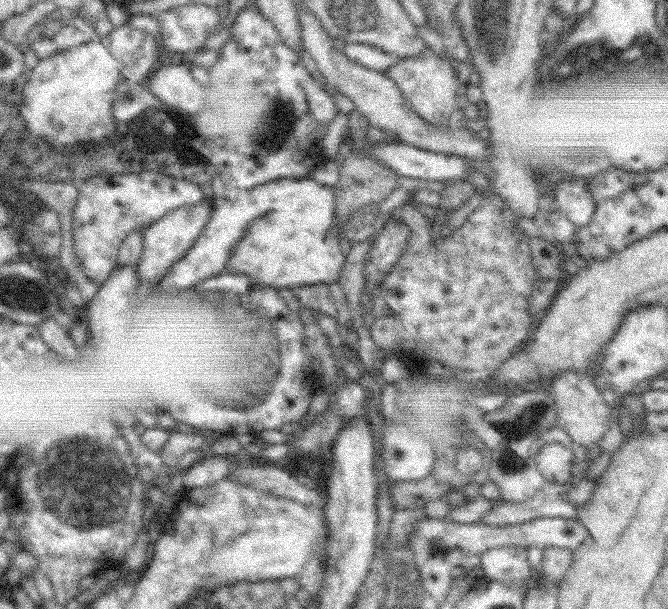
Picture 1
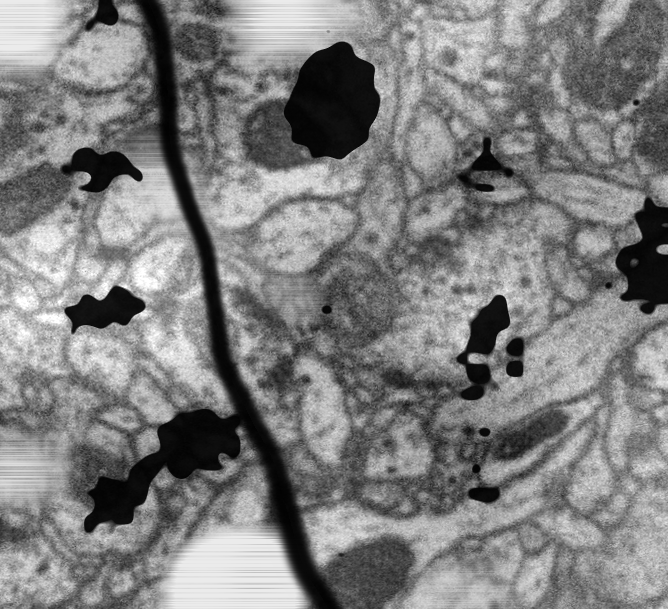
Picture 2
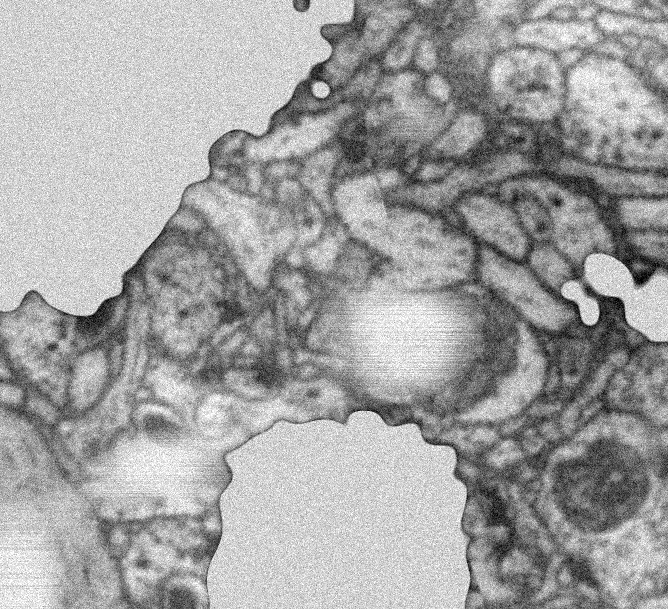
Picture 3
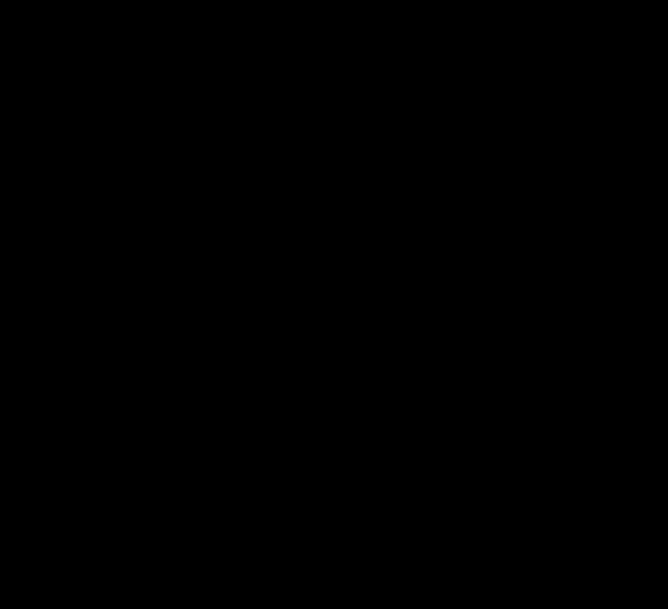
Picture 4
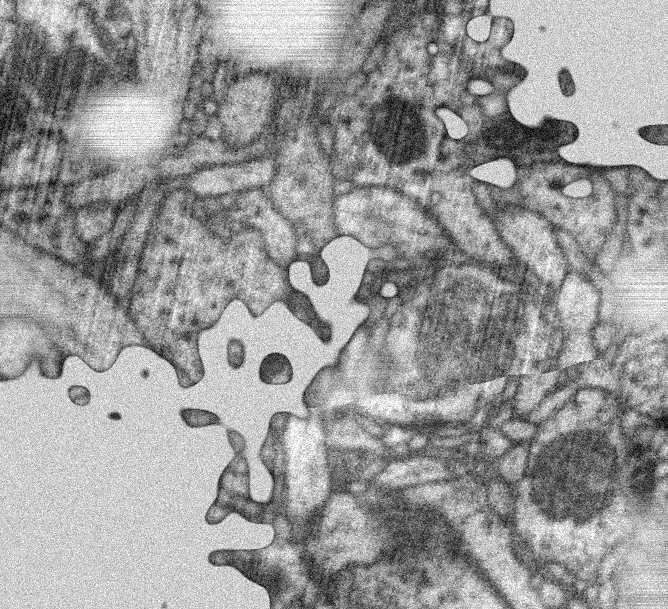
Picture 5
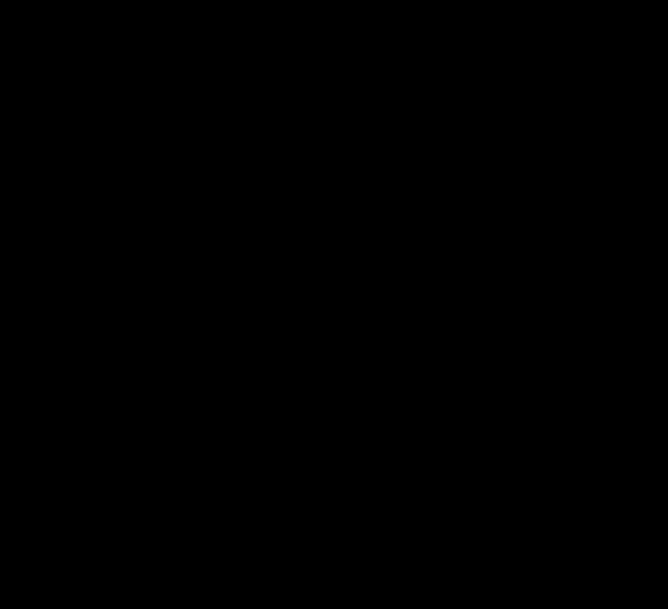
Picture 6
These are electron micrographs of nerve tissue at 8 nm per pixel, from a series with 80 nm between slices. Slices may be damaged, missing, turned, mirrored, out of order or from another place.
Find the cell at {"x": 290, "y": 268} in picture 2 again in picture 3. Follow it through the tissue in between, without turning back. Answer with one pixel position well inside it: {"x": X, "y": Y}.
{"x": 403, "y": 250}

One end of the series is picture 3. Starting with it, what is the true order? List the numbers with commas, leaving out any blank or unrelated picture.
3, 1, 5, 2

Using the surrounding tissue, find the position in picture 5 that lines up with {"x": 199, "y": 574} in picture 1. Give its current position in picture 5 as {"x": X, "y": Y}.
{"x": 461, "y": 565}

